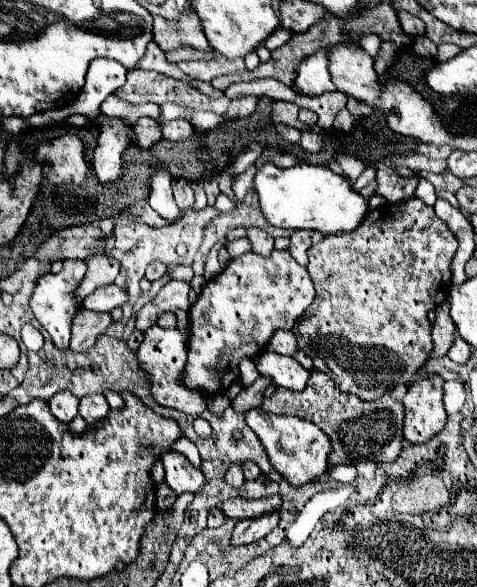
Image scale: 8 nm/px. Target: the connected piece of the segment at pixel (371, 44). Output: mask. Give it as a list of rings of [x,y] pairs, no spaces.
[[[374,34],[372,36],[364,36],[362,40],[360,40],[360,46],[374,58],[376,54],[378,54],[378,50],[380,50],[380,44],[382,44],[382,40],[378,40],[378,38],[374,38]]]

